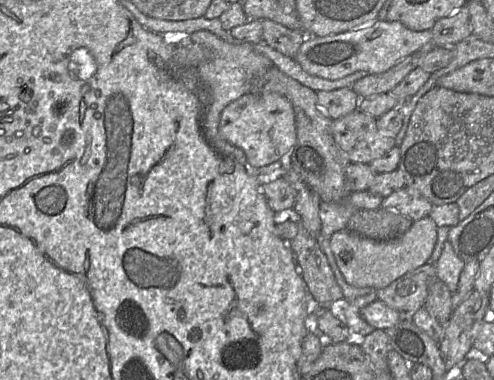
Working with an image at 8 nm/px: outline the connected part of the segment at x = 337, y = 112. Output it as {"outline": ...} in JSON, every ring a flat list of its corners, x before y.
{"outline":[[352,88,316,91,318,106,332,119,338,119,358,109,360,96]]}

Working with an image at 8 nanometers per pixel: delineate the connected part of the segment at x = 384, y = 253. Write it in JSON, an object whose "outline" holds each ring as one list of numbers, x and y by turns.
{"outline":[[428,215,413,221,409,230,400,237,388,241,375,241,347,229,333,233,329,239,337,266,347,283,359,288,378,290,405,273,430,262,437,242,437,225]]}

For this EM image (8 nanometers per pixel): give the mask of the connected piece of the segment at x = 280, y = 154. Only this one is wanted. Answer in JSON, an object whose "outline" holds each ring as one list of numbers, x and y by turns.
{"outline":[[248,93,231,102,221,113,218,131,221,139,244,152,246,166,250,169,259,169,288,158,297,141,293,106,277,93]]}

